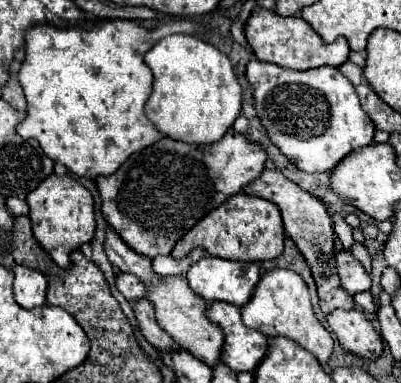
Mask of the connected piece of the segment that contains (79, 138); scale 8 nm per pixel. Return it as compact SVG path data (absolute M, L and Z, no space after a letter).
M131 20L89 22L81 28L53 28L37 26L25 34L25 62L19 72L19 80L27 98L27 118L17 126L23 138L35 138L43 152L57 164L63 164L71 174L97 178L113 174L131 154L155 144L163 134L145 116L145 102L151 94L153 76L143 56L161 38L171 34L203 34L205 26L193 20L169 20L157 26L145 28Z

